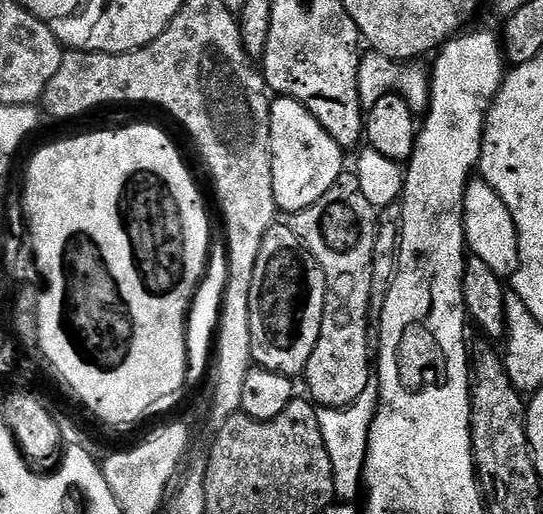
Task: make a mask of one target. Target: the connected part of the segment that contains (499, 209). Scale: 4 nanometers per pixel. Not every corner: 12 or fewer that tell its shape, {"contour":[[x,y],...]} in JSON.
{"contour":[[483,178],[464,195],[464,237],[502,282],[517,272],[513,215]]}

